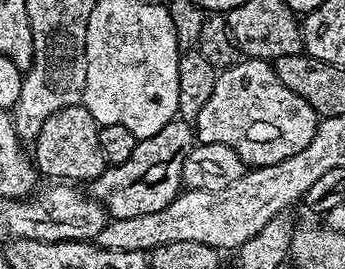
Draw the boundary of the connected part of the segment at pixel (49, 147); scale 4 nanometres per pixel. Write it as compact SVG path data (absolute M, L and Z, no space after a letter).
M81 103L59 109L59 113L49 117L43 123L43 129L39 129L35 140L37 148L31 151L38 172L53 179L49 181L68 181L73 185L88 184L102 175L107 164L99 149L98 126L95 117L91 117L91 113Z

